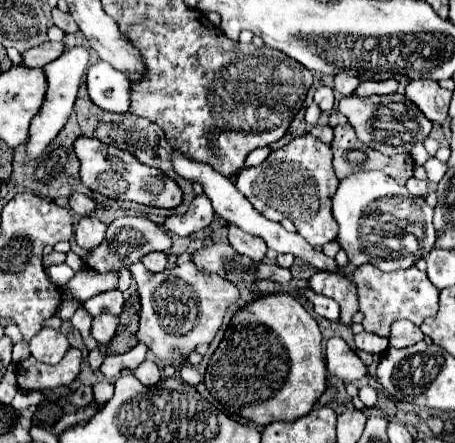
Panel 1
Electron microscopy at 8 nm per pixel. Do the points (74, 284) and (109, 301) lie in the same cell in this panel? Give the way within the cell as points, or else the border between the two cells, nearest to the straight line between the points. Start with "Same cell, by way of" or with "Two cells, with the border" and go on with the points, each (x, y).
Two cells, with the border (83, 304), (84, 302), (86, 302), (86, 300), (92, 298), (92, 296), (97, 296), (98, 294), (109, 292), (110, 290), (119, 289)

